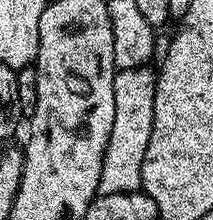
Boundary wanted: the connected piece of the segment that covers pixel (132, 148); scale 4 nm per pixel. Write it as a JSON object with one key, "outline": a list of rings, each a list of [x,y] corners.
{"outline":[[[122,68],[114,78],[114,127],[110,130],[110,142],[106,142],[99,194],[141,191],[142,162],[146,146],[150,146],[150,130],[154,130],[156,72],[150,69]]]}

